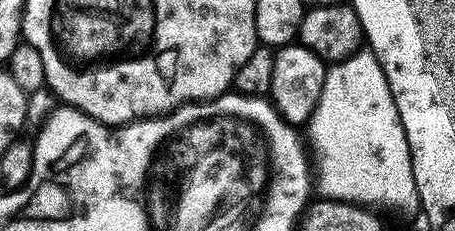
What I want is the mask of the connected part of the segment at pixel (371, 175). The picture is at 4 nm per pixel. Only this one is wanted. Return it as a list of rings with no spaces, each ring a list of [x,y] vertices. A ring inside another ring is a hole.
[[[359,49],[347,59],[335,63],[326,72],[324,89],[308,124],[308,143],[318,154],[316,159],[316,187],[327,199],[341,199],[344,203],[399,207],[402,211],[419,210],[418,190],[412,177],[412,157],[408,149],[408,137],[404,137],[404,125],[392,97],[392,89],[384,77],[384,69],[369,49]]]

